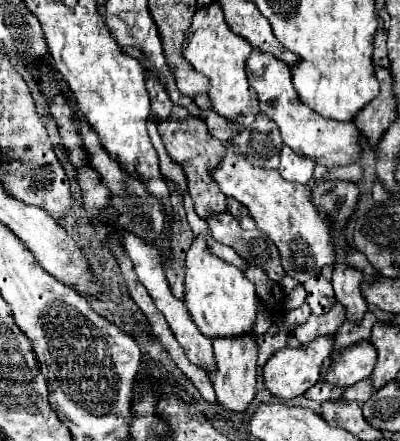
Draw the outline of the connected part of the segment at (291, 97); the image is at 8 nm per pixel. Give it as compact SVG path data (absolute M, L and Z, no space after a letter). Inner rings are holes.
M253 48L253 52L247 58L247 78L251 88L257 92L261 112L267 114L279 128L283 142L297 154L307 156L315 160L317 164L323 166L337 166L337 164L351 164L359 160L359 150L361 150L361 132L353 122L335 122L319 116L313 112L309 106L301 104L293 82L291 82L291 68L271 56L269 52L265 54L259 48Z

